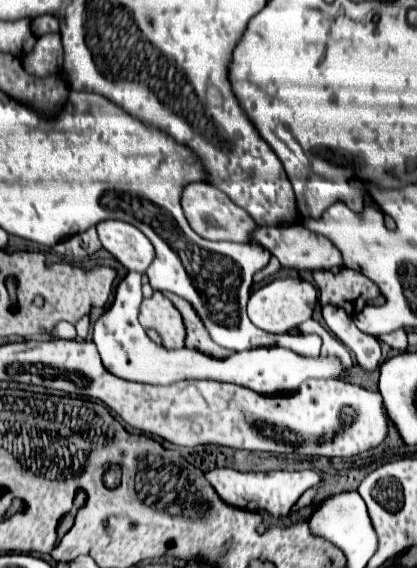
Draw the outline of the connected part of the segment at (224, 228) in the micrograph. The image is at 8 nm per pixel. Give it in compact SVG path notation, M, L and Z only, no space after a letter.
M190 184L182 196L182 208L192 230L206 240L232 240L232 242L250 242L258 224L252 216L236 206L222 190L212 184Z

